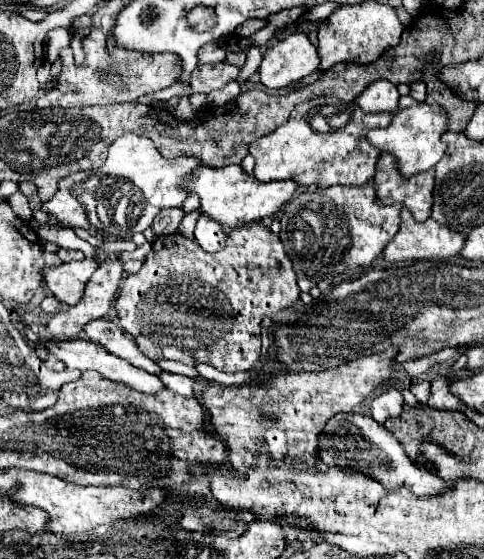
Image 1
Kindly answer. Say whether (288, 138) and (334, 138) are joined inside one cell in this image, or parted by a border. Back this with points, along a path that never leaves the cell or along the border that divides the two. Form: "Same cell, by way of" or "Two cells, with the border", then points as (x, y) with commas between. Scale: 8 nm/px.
Same cell, by way of (311, 150)

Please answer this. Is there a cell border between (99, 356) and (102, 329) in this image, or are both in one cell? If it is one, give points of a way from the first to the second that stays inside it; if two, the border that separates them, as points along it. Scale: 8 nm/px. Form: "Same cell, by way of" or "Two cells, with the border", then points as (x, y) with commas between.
Two cells, with the border (84, 338), (102, 345), (113, 355), (127, 359), (131, 365), (143, 369), (147, 373), (154, 373), (159, 376)

